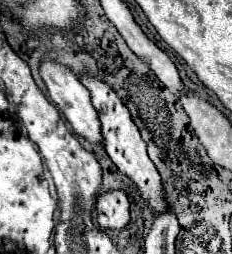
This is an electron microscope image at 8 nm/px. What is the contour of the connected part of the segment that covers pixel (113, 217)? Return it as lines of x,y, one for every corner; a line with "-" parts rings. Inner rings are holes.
123,189
101,193
95,203
97,223
103,229
121,229
129,223
129,199

